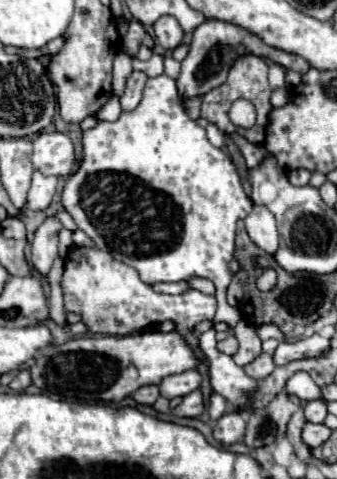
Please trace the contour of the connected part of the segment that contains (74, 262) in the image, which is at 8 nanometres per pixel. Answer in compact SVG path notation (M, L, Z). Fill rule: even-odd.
M79 247L67 257L61 287L65 297L65 311L79 313L87 329L97 335L129 335L135 333L135 327L175 321L177 331L191 343L191 347L197 347L197 337L191 329L205 319L213 321L217 311L215 297L195 289L189 289L181 295L157 293L151 289L151 285L141 281L135 269L115 261L109 253L103 253L95 247Z

